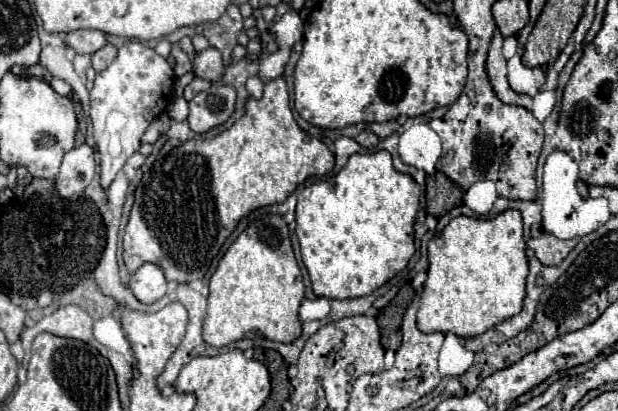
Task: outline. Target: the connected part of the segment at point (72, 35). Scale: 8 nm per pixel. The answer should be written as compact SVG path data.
M76 30L66 34L66 44L76 50L76 54L94 54L98 48L106 44L106 34L100 30Z

